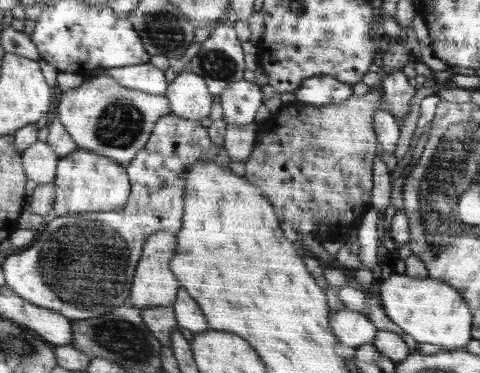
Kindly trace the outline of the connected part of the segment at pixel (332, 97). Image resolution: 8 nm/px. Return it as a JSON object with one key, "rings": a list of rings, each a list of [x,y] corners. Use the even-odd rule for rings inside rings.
{"rings":[[[331,75],[309,77],[294,94],[299,102],[311,105],[343,103],[353,95],[352,85],[337,81]]]}

